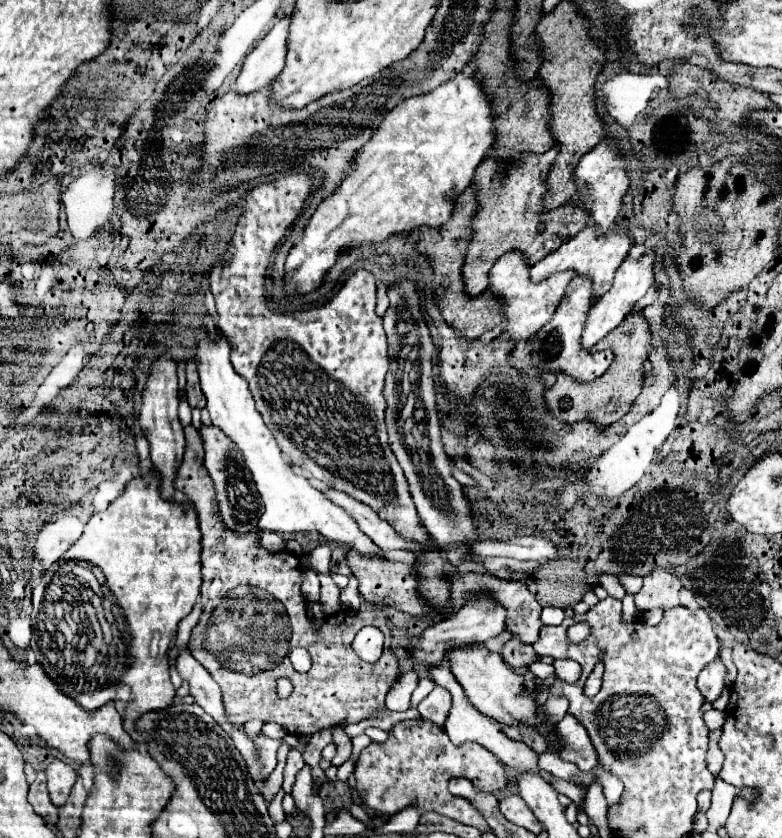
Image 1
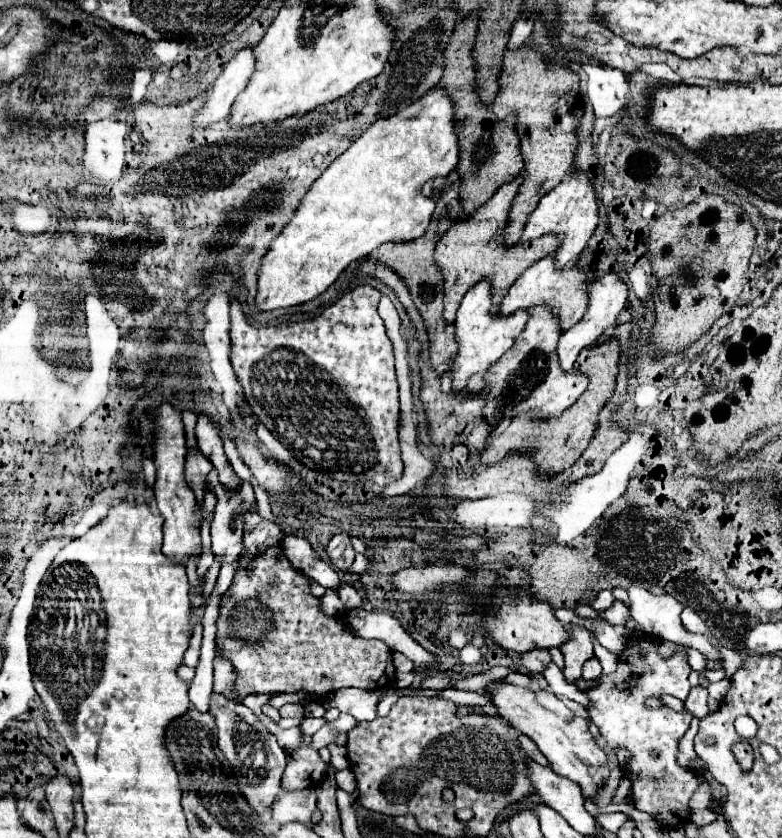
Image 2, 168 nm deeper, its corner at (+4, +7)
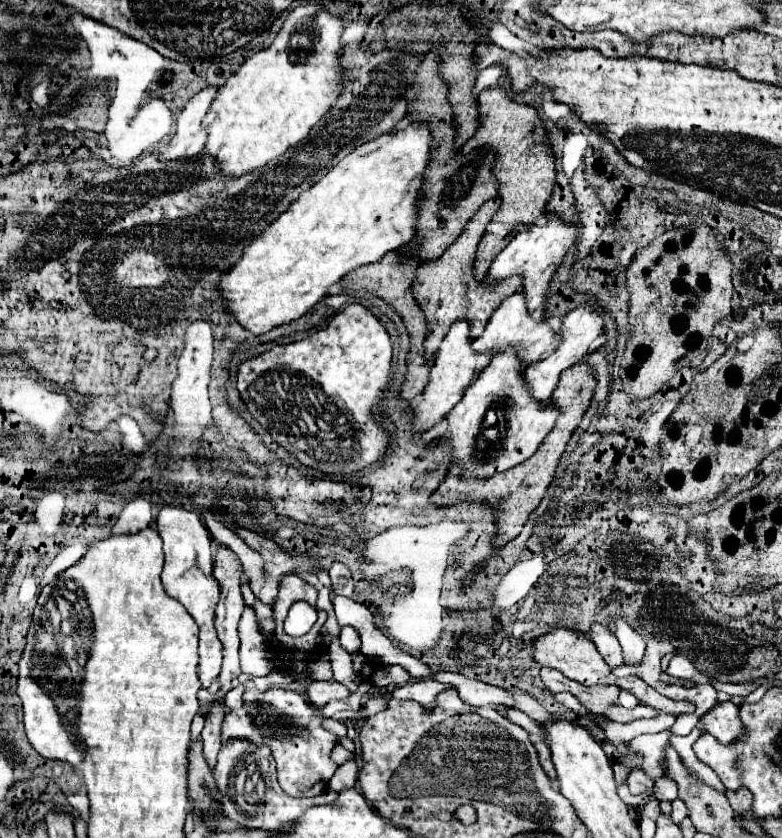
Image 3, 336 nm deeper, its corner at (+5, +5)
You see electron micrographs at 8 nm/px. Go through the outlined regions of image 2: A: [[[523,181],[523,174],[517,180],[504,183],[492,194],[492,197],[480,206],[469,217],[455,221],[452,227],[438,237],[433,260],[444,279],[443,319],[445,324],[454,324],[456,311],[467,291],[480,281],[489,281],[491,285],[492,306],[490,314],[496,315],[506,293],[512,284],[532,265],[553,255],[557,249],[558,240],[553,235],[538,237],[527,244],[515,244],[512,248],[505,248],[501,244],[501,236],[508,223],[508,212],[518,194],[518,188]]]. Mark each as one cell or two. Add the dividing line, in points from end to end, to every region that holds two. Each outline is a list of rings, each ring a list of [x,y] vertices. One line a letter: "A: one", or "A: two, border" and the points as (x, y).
A: one

